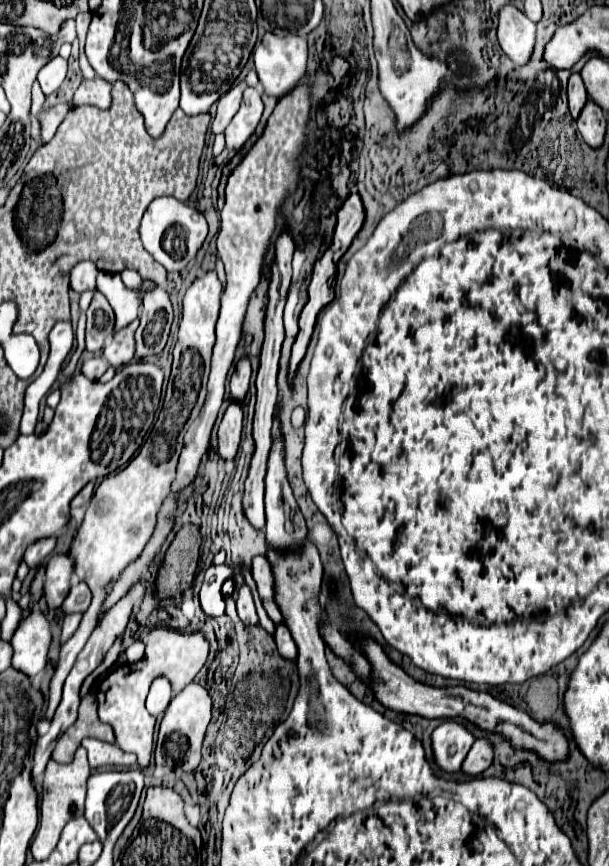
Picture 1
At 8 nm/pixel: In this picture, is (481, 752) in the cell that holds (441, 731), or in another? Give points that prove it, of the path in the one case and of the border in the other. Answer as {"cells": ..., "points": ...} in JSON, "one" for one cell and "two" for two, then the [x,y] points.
{"cells":"two","points":[[460,770],[462,768],[463,762],[465,761],[465,758],[467,757],[467,754],[469,753],[469,750],[471,750],[476,741]]}

